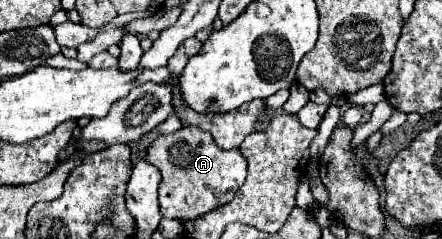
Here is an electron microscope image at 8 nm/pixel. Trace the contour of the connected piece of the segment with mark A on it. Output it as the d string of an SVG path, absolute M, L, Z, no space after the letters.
M184 126L174 134L158 136L146 150L146 160L162 174L160 212L174 220L194 220L230 202L246 178L246 160L240 150L218 148L212 134L198 126Z

